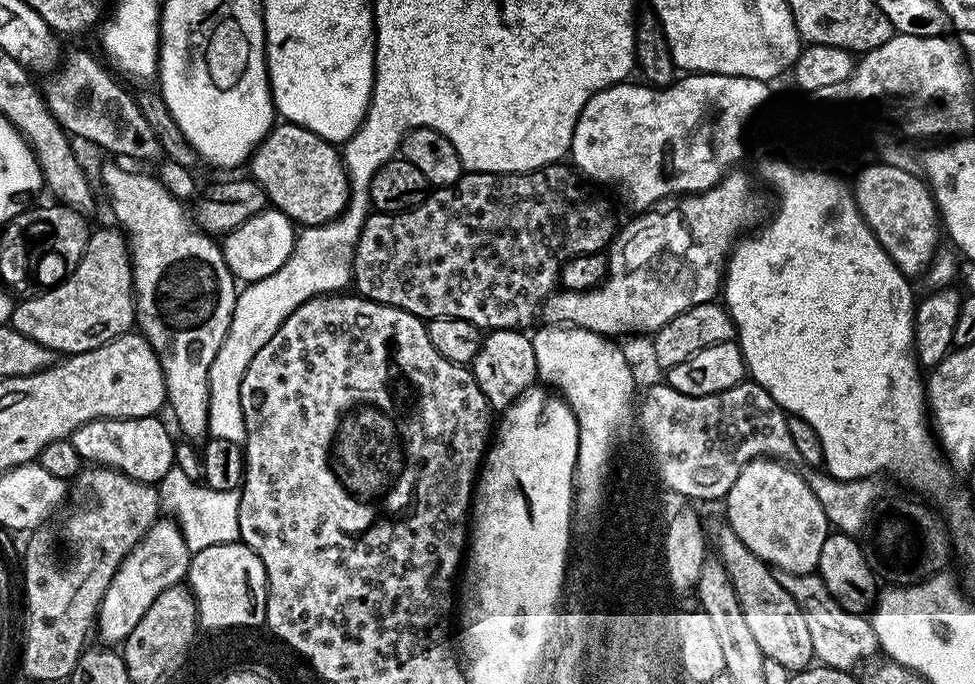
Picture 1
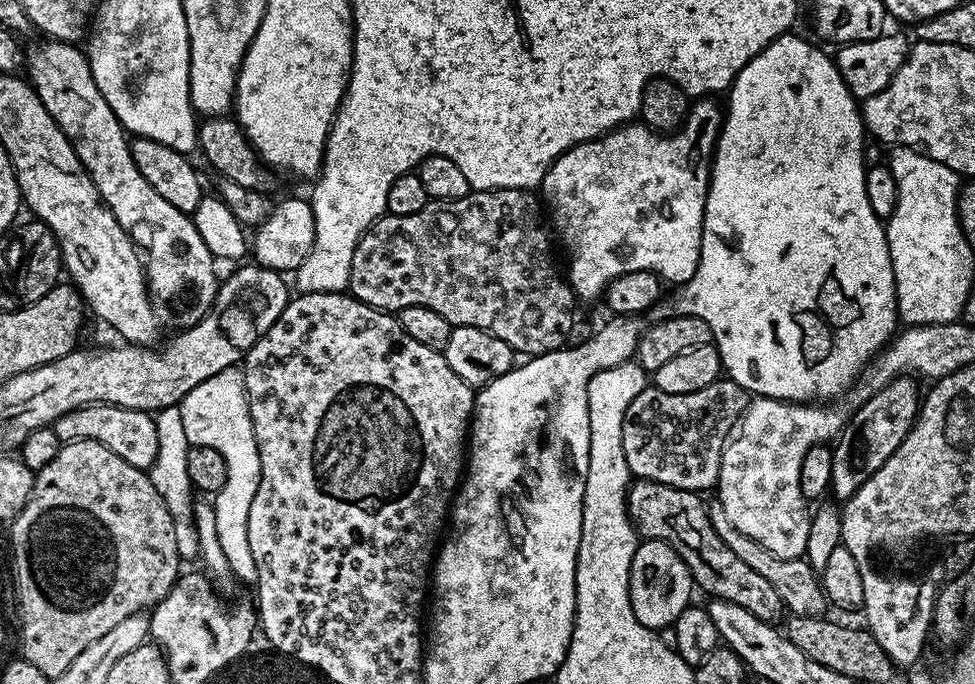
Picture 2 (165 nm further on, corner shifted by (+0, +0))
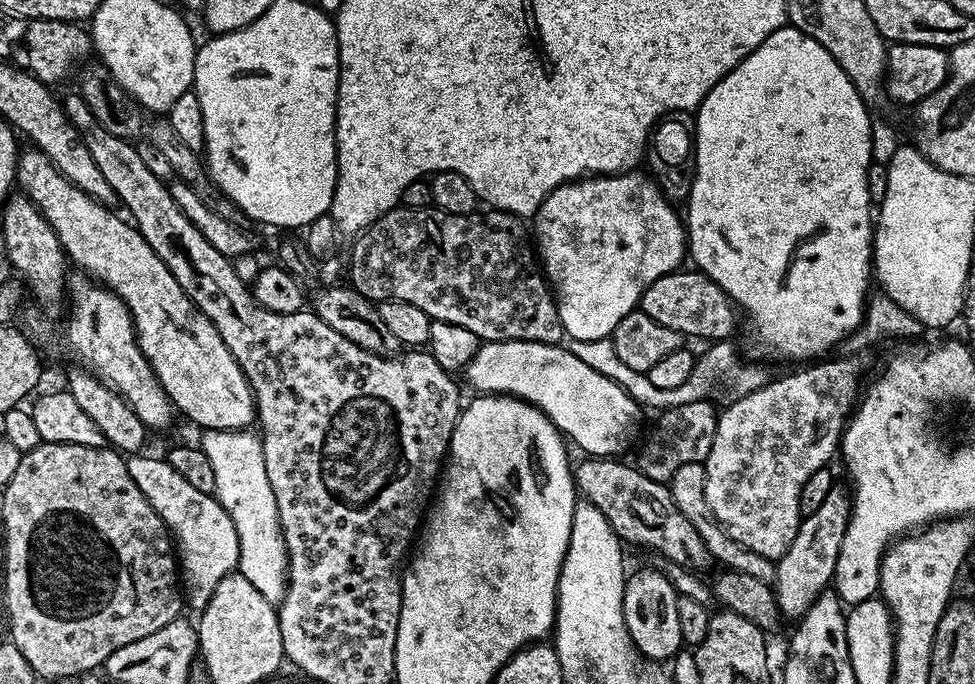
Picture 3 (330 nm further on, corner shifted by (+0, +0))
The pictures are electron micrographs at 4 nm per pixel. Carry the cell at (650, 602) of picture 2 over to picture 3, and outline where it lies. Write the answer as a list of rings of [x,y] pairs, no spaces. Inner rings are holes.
[[[663,571],[636,572],[627,577],[624,586],[624,621],[641,657],[649,656],[652,660],[668,662],[681,651],[677,595],[676,589],[664,577]]]

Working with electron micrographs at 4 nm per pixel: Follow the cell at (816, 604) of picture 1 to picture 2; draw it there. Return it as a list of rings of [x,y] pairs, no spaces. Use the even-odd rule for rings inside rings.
[[[719,498],[709,499],[707,506],[710,522],[718,536],[726,542],[726,546],[730,546],[730,550],[734,550],[734,554],[738,554],[738,558],[742,558],[742,562],[746,562],[746,566],[750,566],[750,570],[758,570],[758,574],[762,574],[762,578],[766,578],[766,582],[770,582],[770,586],[774,586],[774,590],[778,590],[778,598],[783,600],[789,609],[793,608],[791,611],[795,615],[809,615],[810,609],[818,607],[820,600],[822,604],[825,594],[821,577],[811,568],[806,559],[778,558],[767,552],[762,546],[758,546],[758,542],[754,542],[754,538],[746,538],[746,534],[742,534],[736,529],[734,522],[730,522],[730,518],[726,518],[726,510],[722,510],[722,502]]]

